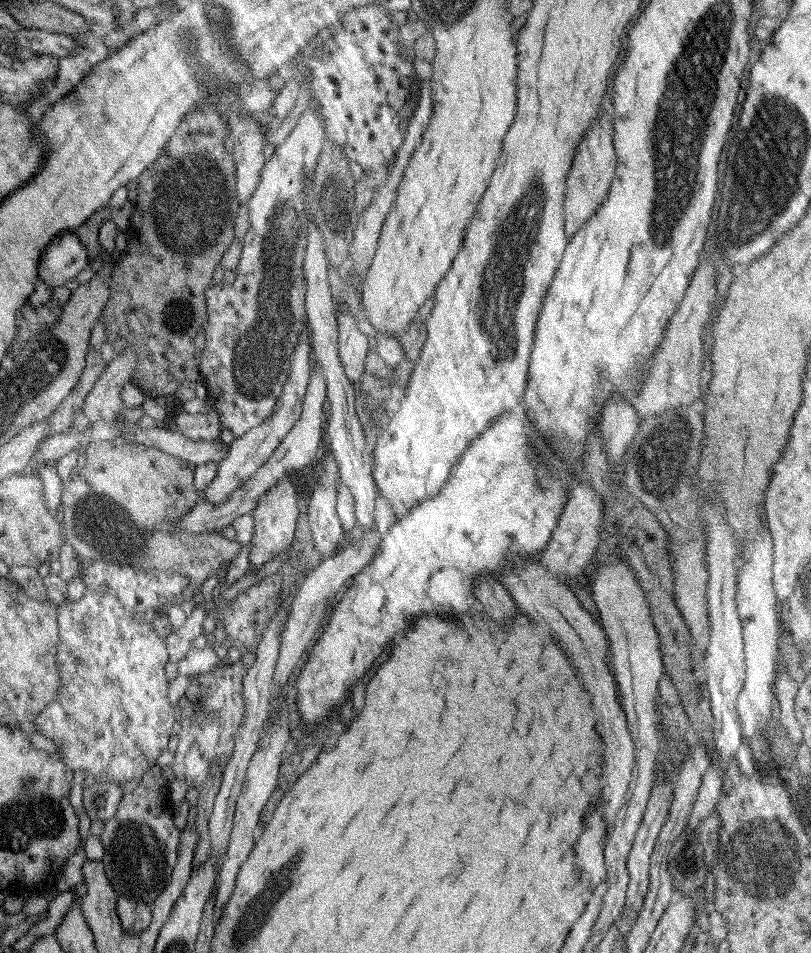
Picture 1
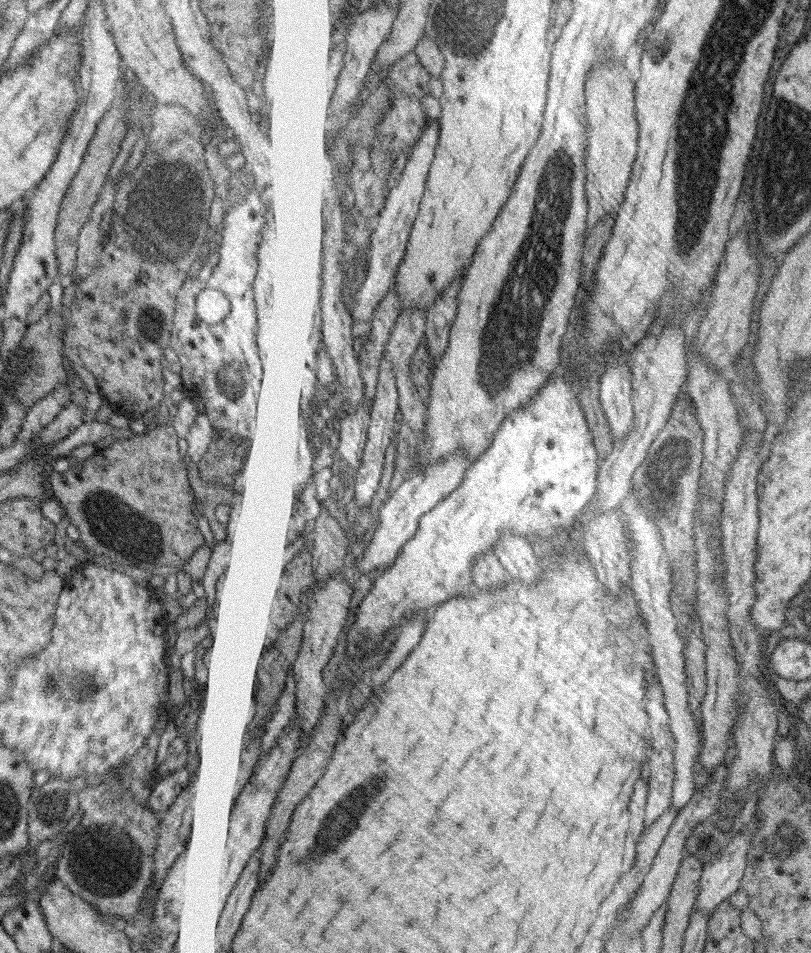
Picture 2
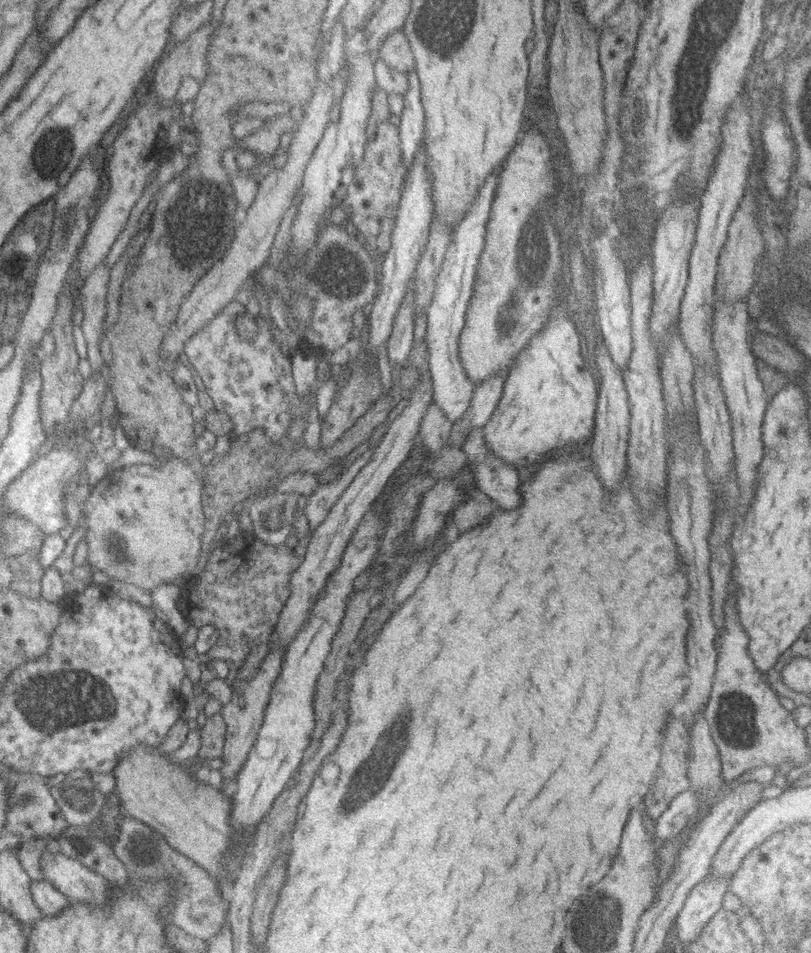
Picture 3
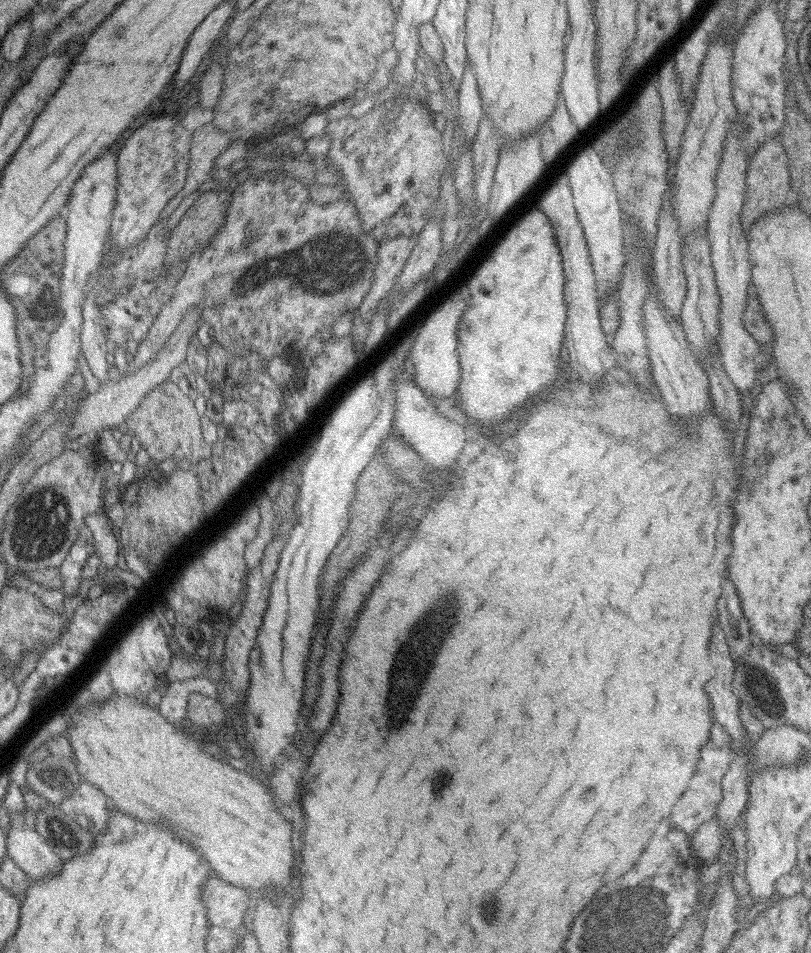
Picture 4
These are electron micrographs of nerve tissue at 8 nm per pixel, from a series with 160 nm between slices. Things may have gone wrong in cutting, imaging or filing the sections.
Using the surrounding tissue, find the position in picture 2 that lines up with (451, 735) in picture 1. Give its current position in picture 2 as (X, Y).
(479, 730)

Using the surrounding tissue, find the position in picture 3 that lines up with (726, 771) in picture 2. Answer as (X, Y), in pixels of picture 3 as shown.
(724, 780)

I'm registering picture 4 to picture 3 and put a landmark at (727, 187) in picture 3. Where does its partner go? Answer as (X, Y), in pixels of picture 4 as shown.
(737, 154)

